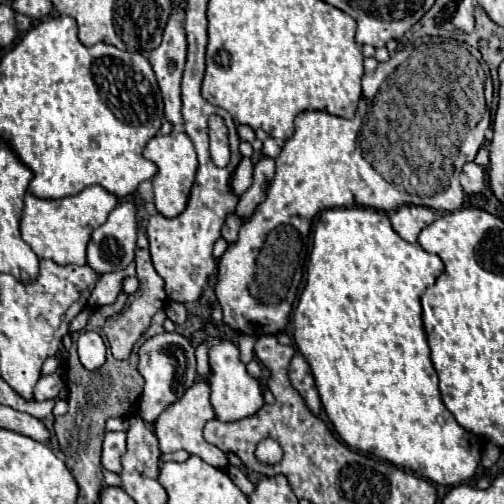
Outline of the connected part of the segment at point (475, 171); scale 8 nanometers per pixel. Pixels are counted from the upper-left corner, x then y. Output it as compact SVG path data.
M467 162L461 170L461 186L467 194L475 194L475 192L481 192L483 186L485 186L485 174L483 174L483 168L477 166L475 162Z

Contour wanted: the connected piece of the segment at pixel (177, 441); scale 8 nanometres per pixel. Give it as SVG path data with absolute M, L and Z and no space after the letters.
M197 380L195 386L191 386L191 390L187 390L187 394L183 394L183 398L179 402L175 402L175 406L169 406L155 422L155 434L159 434L161 452L169 454L175 450L187 450L189 454L199 456L203 462L207 462L215 468L221 468L221 470L227 468L229 462L227 462L225 454L217 446L205 442L205 438L203 438L203 426L205 426L205 422L209 422L213 418L215 418L215 410L209 402L209 384Z

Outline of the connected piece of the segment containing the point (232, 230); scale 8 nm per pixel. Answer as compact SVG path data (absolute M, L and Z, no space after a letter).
M229 216L229 218L227 218L227 222L223 224L223 230L221 230L223 240L225 240L227 244L235 244L235 242L237 242L237 232L239 232L239 228L241 228L239 218Z

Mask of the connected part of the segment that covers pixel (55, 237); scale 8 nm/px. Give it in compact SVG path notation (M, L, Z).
M89 186L83 192L59 200L41 200L25 194L21 216L21 236L39 258L49 258L57 264L85 266L85 248L95 228L99 228L109 212L117 206L117 198L103 186Z

